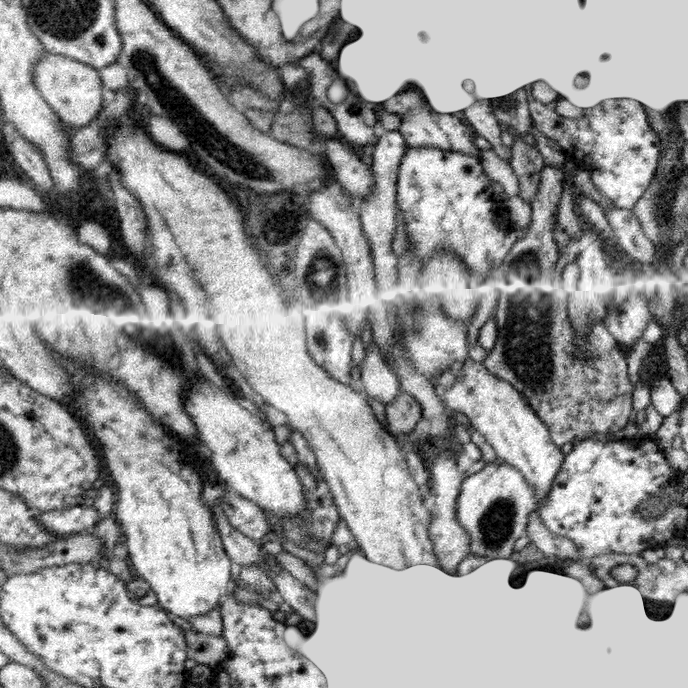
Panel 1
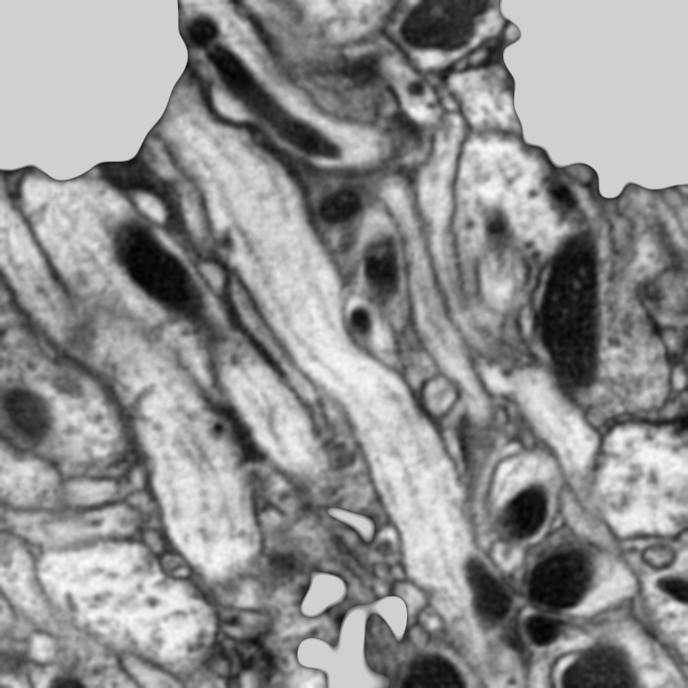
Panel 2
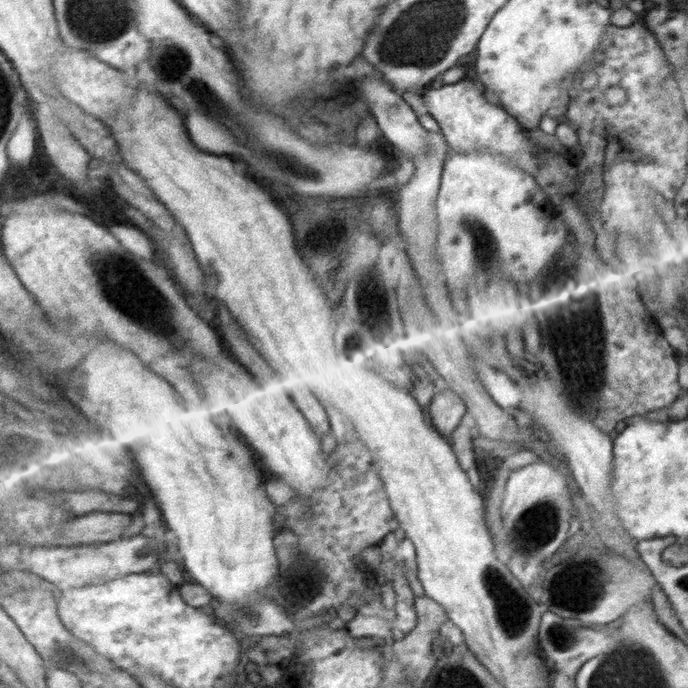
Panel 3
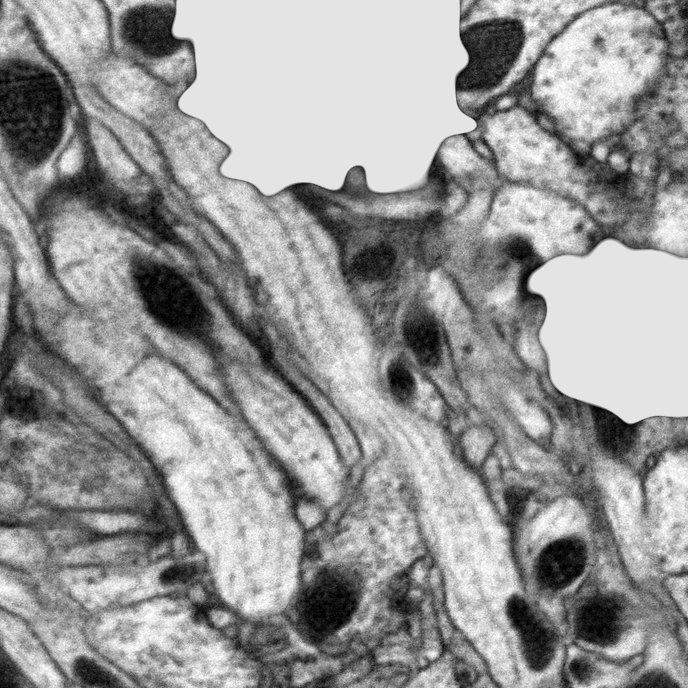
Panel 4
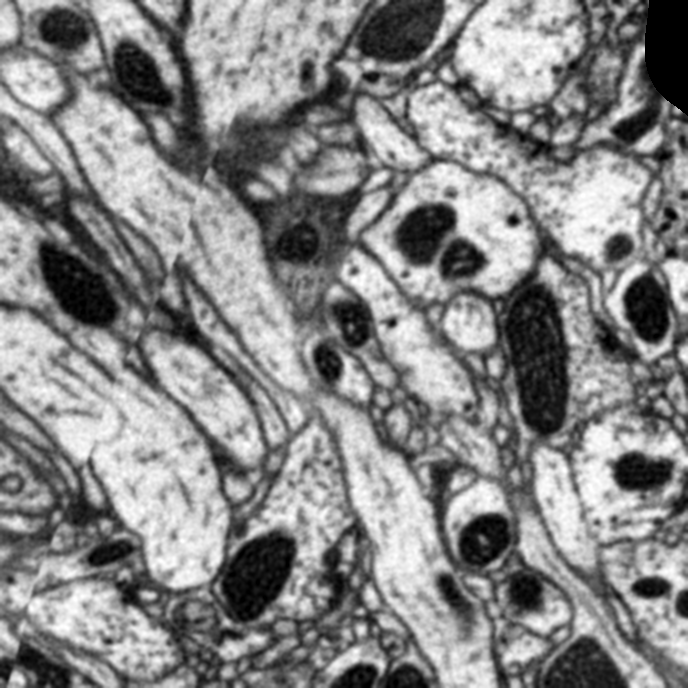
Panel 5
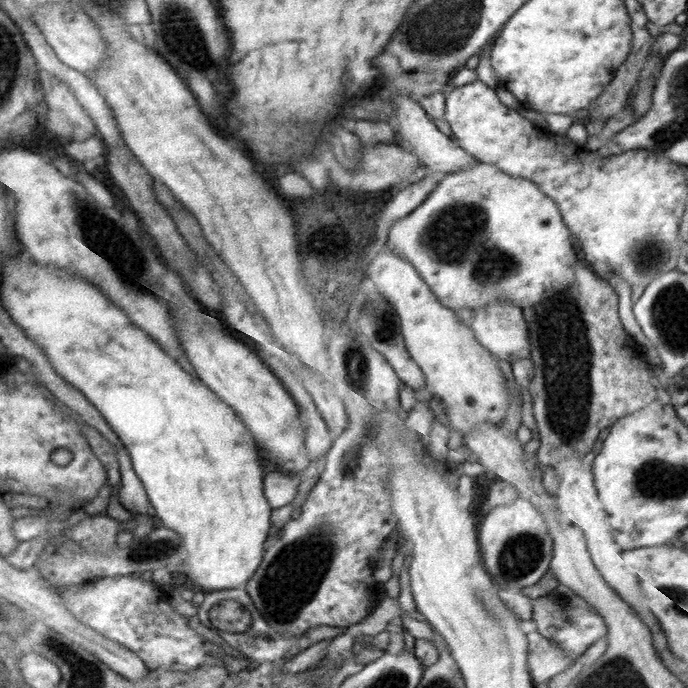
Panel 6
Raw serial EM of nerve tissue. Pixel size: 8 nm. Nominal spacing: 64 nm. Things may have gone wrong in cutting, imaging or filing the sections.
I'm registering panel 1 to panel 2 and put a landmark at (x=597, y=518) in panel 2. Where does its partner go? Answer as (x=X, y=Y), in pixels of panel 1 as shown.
(x=562, y=536)

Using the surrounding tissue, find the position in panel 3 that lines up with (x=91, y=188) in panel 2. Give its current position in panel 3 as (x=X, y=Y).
(x=75, y=228)

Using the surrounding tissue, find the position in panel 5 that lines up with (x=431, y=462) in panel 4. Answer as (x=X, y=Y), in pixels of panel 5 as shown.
(x=356, y=437)

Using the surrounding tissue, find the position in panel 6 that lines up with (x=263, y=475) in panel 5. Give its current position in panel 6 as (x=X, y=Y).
(x=304, y=479)

